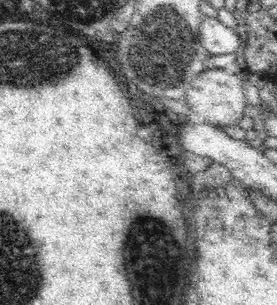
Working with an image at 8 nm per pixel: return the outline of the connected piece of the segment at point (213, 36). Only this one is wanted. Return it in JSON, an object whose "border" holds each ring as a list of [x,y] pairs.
{"border":[[[203,16],[199,32],[200,43],[211,56],[235,53],[241,44],[236,30],[225,26],[217,17]]]}

